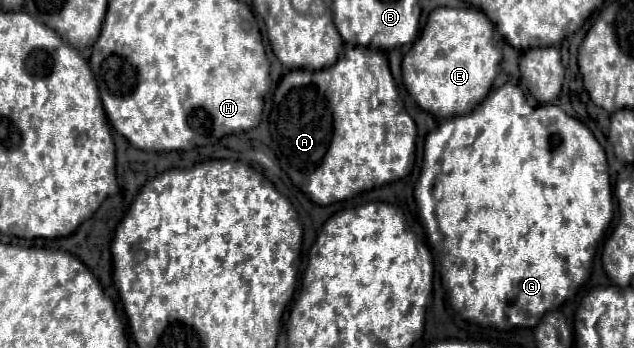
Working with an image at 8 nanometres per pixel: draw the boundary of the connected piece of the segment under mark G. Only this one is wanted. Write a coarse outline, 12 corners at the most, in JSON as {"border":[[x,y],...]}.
{"border":[[514,84],[425,140],[450,306],[532,328],[589,277],[604,148]]}

